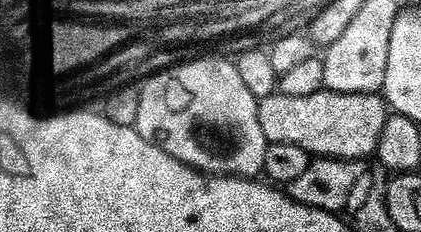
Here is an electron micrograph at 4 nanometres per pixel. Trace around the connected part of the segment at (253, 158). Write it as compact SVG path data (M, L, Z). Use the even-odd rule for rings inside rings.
M228 57L197 58L194 62L182 60L168 70L148 75L139 89L139 116L136 129L143 140L155 144L163 152L175 156L185 166L191 166L210 176L253 178L263 171L263 156L267 139L263 136L262 115L257 115L259 99L243 85L236 65Z

